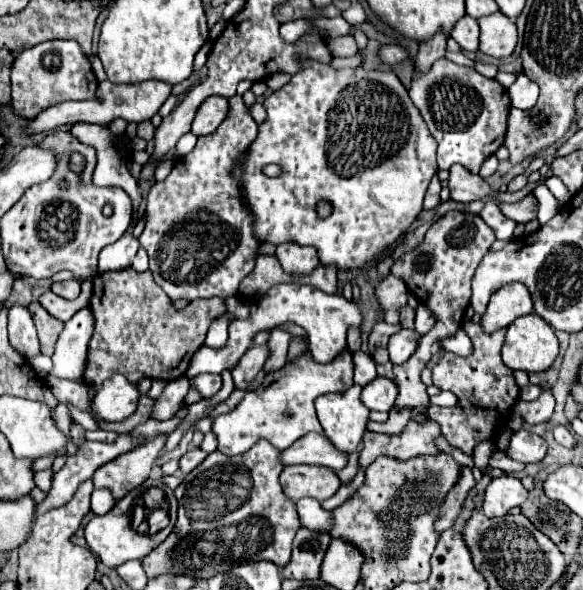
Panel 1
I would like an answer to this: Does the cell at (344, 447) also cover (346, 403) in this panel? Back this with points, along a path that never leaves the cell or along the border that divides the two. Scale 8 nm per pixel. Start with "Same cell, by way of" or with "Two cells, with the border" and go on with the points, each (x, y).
Same cell, by way of (344, 425)

